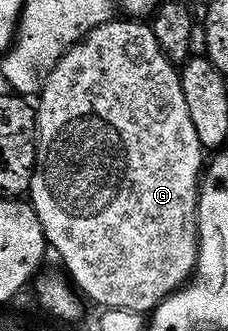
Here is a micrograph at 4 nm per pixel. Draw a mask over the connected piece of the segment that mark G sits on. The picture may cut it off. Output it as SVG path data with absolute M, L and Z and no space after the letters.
M110 19L104 21L99 27L95 27L85 37L82 37L78 43L70 45L65 50L64 55L55 62L52 69L49 70L47 76L44 78L43 84L39 89L39 96L35 101L35 108L37 110L37 154L35 155L35 163L33 164L33 174L31 175L31 183L29 184L29 192L27 194L28 200L31 202L35 215L39 219L39 223L45 232L45 240L48 248L53 249L61 256L61 261L65 264L64 272L67 274L70 282L86 298L90 297L98 307L105 309L129 309L131 312L140 313L142 315L148 314L160 303L165 296L173 293L174 290L180 288L185 282L188 282L193 270L197 266L197 186L199 184L199 174L203 169L203 150L199 143L199 135L195 135L195 126L191 123L191 115L187 111L187 103L183 99L183 87L181 86L180 72L175 68L174 62L168 61L163 55L163 51L159 47L159 43L153 34L152 24L146 23L141 19L121 19L125 21L117 21L118 19Z

